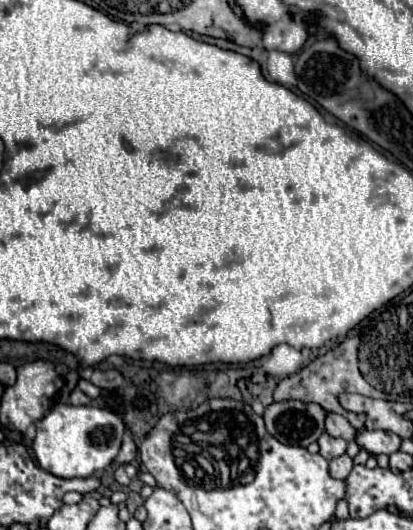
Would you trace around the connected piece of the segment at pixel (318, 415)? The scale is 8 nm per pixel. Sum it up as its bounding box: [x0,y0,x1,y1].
[263,400,327,448]

